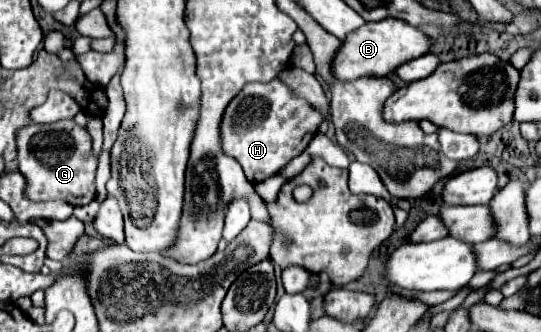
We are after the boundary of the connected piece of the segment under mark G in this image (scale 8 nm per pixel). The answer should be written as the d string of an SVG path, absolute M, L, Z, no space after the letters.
M74 120L56 124L28 124L16 134L18 170L26 178L24 194L32 202L64 200L72 206L86 206L94 200L94 174L98 160L92 156L92 140L86 128Z

